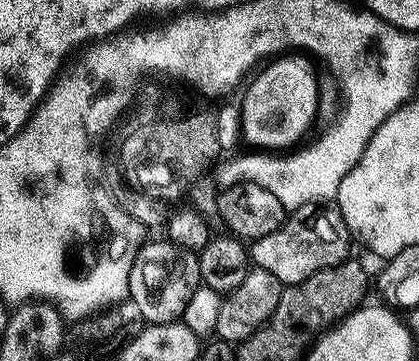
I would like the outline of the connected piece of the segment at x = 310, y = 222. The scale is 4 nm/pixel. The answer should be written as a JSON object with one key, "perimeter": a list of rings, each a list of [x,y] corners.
{"perimeter":[[[320,201],[293,210],[286,221],[272,235],[264,235],[260,239],[249,242],[250,260],[255,266],[276,275],[285,287],[295,285],[316,271],[324,271],[328,267],[336,267],[341,261],[351,256],[350,241],[352,234],[344,223],[344,215],[334,201]]]}

